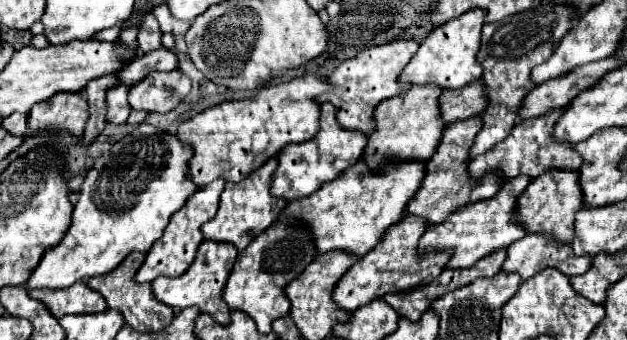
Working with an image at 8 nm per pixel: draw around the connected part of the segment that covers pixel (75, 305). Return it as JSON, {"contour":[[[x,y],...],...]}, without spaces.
{"contour":[[[83,281],[75,283],[73,287],[67,287],[65,291],[45,291],[45,289],[33,289],[29,295],[41,303],[59,319],[63,315],[77,315],[77,313],[99,313],[105,311],[105,299],[91,291]]]}

